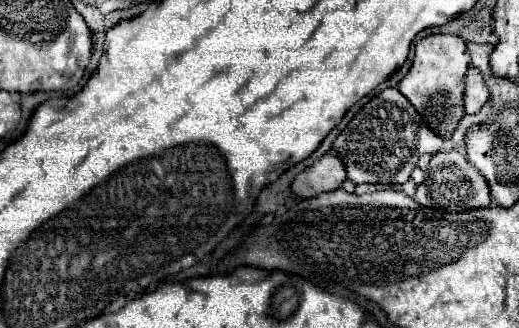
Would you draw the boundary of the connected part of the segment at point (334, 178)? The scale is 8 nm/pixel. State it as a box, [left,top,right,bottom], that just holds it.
[292,154,344,198]

